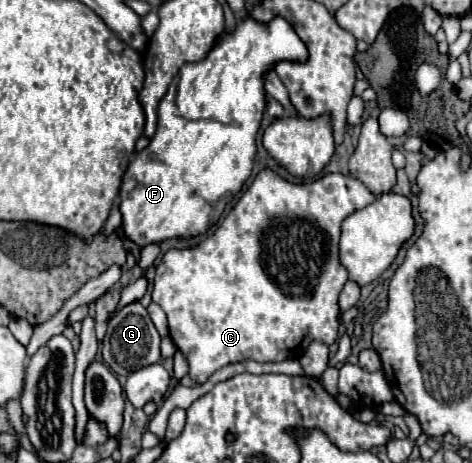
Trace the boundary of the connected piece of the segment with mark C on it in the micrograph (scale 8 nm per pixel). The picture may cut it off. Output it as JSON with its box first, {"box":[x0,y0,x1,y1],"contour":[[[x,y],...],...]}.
{"box":[153,168,375,384],"contour":[[[265,168],[261,170],[253,184],[247,188],[247,192],[239,198],[239,202],[233,206],[233,210],[225,216],[221,226],[215,230],[213,236],[205,238],[195,250],[169,250],[161,262],[155,268],[155,280],[153,280],[153,302],[157,302],[163,312],[167,314],[169,320],[169,334],[175,342],[175,346],[185,354],[189,360],[189,376],[197,384],[205,384],[213,372],[219,368],[233,364],[233,362],[243,362],[243,360],[255,360],[255,362],[281,362],[287,358],[301,358],[301,354],[307,350],[303,346],[309,346],[311,342],[323,342],[323,344],[333,344],[339,338],[339,318],[341,318],[341,308],[339,308],[339,294],[349,280],[347,268],[339,260],[339,236],[341,236],[341,224],[347,216],[351,216],[357,210],[363,210],[375,200],[375,196],[363,186],[363,182],[355,180],[353,176],[343,176],[343,174],[325,174],[321,180],[313,180],[309,184],[291,184],[277,172]]]}

